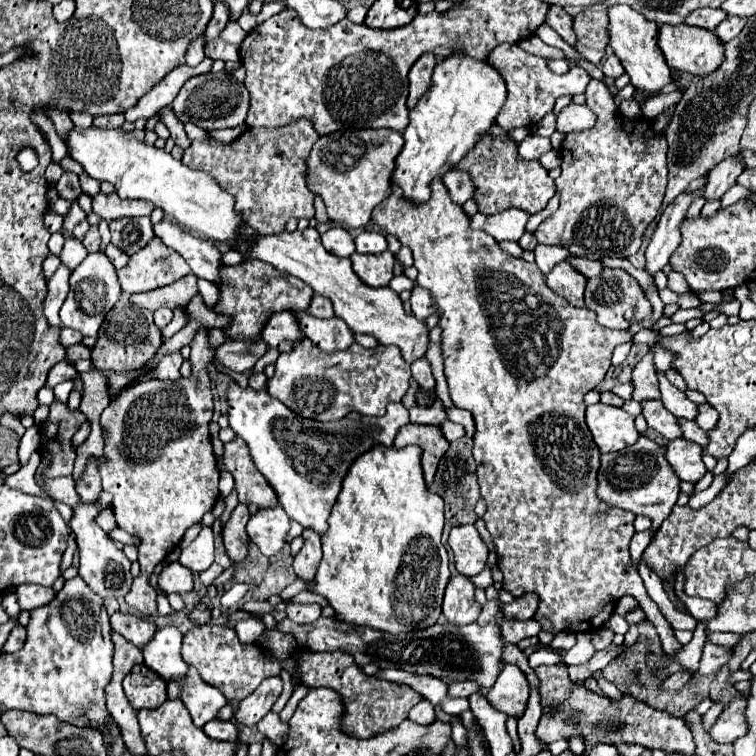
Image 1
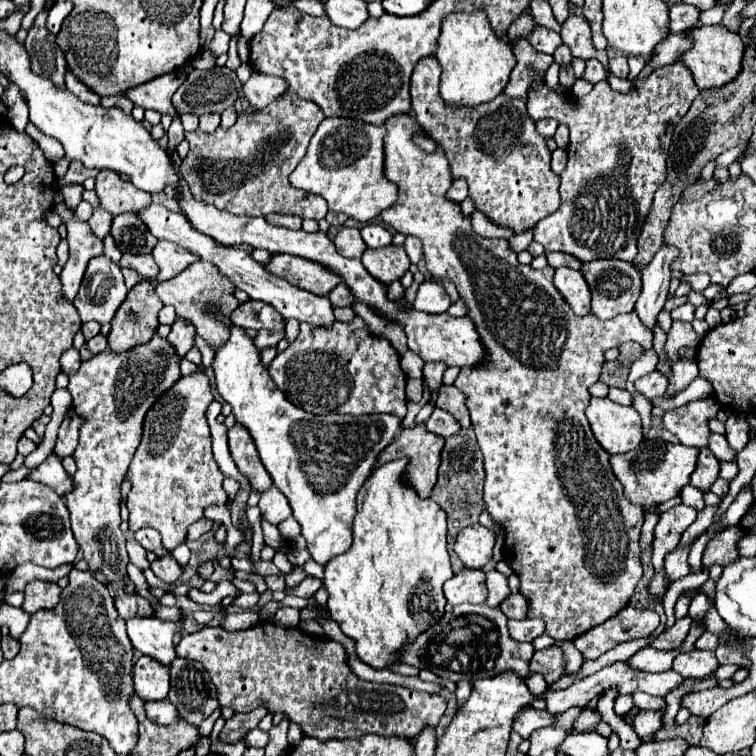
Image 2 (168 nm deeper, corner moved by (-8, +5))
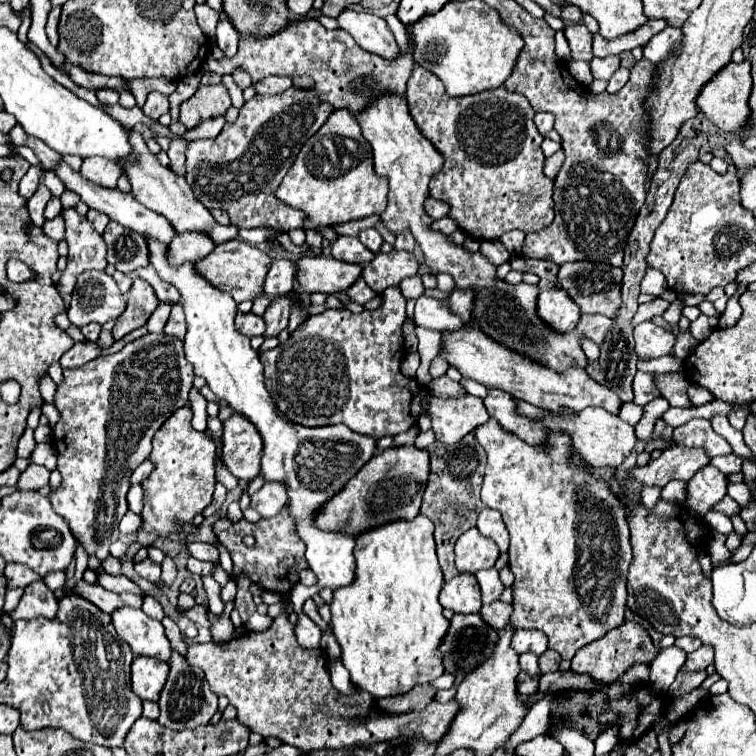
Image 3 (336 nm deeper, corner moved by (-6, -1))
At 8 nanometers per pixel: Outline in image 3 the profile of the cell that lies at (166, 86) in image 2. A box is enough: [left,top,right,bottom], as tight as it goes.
[63,62,127,90]

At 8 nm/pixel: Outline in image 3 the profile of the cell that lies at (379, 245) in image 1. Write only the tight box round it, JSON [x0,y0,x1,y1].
[357,228,383,252]

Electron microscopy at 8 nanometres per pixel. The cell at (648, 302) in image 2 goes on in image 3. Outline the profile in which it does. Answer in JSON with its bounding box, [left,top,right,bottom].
[635,320,675,360]

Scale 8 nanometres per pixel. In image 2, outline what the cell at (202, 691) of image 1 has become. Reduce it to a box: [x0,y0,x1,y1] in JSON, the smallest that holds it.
[169,658,219,726]

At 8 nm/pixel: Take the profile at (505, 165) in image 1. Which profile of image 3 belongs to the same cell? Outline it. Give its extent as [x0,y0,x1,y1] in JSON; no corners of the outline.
[405,64,555,240]

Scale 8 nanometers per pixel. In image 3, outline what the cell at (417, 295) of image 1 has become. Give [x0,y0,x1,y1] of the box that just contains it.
[415,296,463,332]

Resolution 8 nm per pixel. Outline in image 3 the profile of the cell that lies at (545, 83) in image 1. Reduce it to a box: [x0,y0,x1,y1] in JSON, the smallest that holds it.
[591,56,621,80]

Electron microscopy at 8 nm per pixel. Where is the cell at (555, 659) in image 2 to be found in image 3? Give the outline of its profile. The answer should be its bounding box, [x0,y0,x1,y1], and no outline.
[517,672,539,696]

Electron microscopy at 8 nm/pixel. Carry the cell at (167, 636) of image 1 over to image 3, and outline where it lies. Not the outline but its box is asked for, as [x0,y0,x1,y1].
[111,606,171,662]

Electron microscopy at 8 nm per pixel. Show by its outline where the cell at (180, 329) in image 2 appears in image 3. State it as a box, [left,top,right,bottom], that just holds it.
[163,304,187,338]

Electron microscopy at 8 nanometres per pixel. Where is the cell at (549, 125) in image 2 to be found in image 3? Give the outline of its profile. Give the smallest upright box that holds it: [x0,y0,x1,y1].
[535,112,553,134]

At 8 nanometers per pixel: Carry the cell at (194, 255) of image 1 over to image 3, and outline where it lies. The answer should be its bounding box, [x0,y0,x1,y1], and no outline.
[53,160,175,244]

